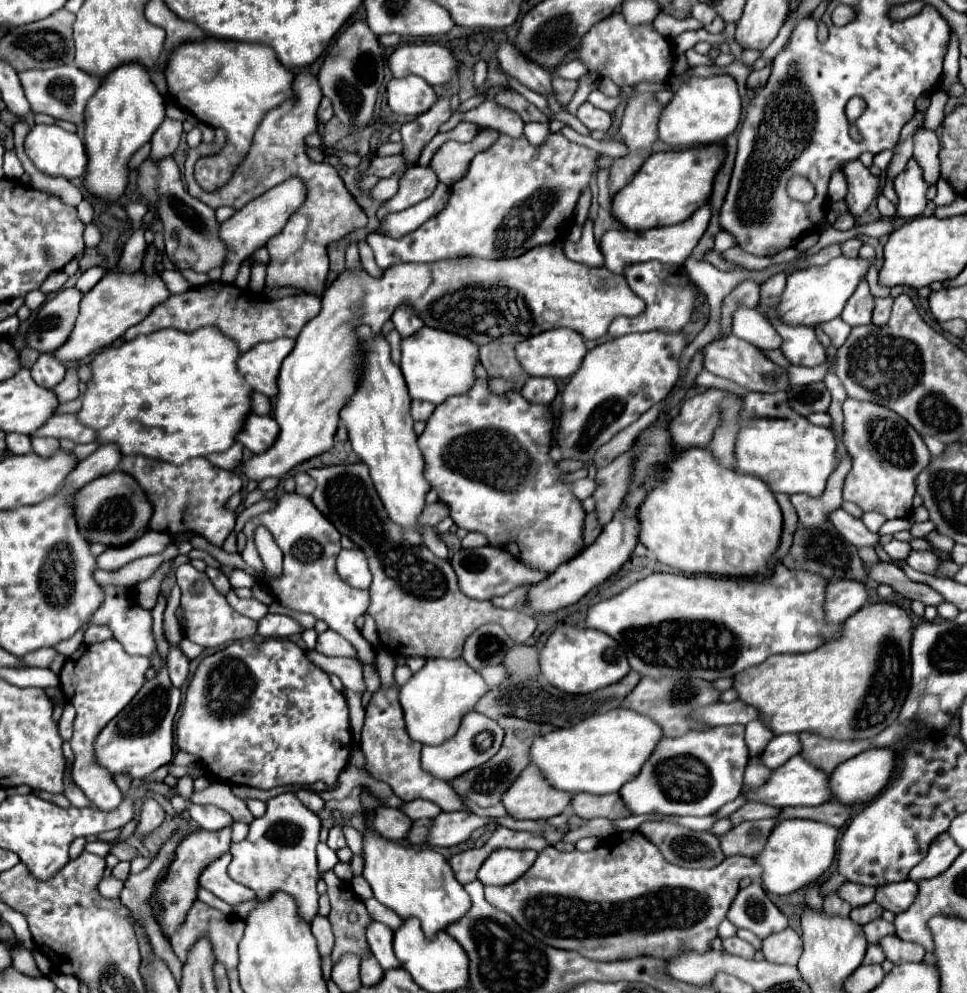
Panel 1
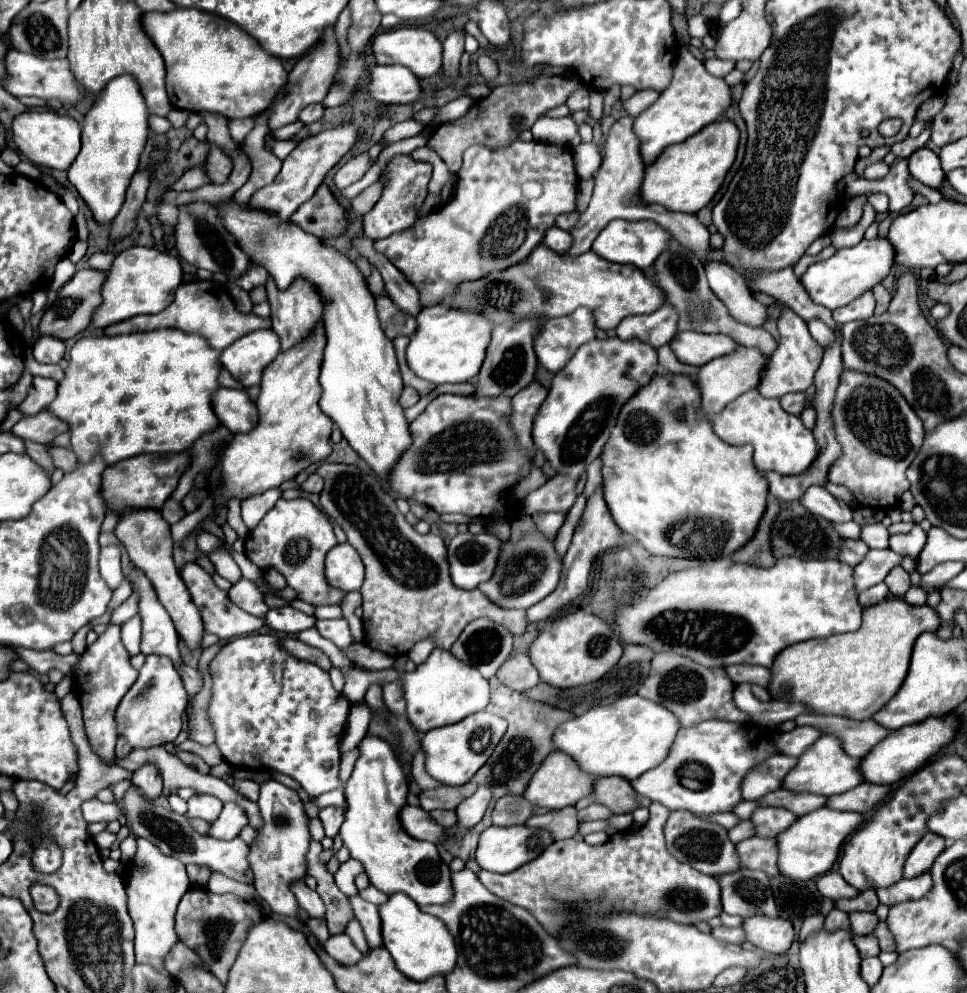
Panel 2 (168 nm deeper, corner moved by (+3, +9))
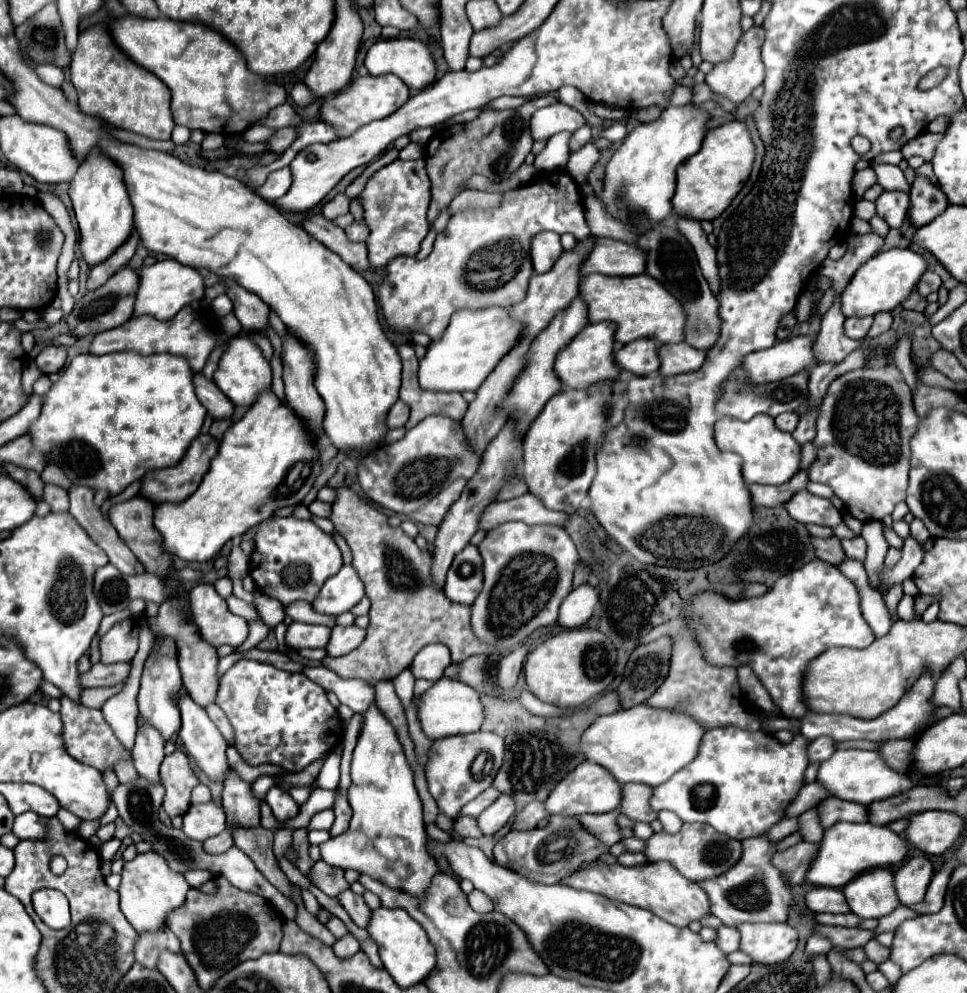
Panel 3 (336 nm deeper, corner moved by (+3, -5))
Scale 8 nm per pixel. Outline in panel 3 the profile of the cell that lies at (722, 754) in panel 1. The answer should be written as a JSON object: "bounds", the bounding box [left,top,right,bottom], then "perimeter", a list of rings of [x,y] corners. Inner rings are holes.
{"bounds":[651,726,807,840],"perimeter":[[[737,726],[707,730],[697,758],[655,788],[651,806],[671,810],[683,822],[709,824],[737,840],[761,836],[785,818],[787,806],[805,786],[807,744],[801,734],[783,744],[763,730],[749,732]]]}

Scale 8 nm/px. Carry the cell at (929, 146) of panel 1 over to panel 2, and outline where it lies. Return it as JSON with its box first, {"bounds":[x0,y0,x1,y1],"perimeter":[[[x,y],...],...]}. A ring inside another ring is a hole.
{"bounds":[909,148,945,190],"perimeter":[[[919,148],[909,156],[909,172],[915,180],[937,190],[945,180],[945,174],[939,166],[939,156],[931,148]]]}

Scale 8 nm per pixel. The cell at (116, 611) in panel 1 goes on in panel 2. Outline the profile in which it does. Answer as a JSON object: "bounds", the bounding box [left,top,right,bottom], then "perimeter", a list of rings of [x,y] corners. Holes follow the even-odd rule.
{"bounds":[121,614,141,654],"perimeter":[[[135,614],[133,618],[129,618],[127,622],[121,624],[121,640],[127,648],[129,654],[139,654],[139,644],[141,644],[141,616]]]}

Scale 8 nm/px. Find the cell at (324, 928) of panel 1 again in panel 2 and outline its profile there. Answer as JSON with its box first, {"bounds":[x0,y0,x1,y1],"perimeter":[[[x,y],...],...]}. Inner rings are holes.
{"bounds":[291,882,325,920],"perimeter":[[[295,882],[291,886],[299,906],[309,914],[309,918],[315,918],[315,920],[323,920],[325,918],[325,904],[321,900],[321,896],[315,892],[315,890],[309,890],[305,886],[305,882]]]}

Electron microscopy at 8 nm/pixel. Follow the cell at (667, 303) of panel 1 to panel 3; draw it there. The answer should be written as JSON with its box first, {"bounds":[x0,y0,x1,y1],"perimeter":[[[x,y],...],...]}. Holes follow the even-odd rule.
{"bounds":[617,338,659,376],"perimeter":[[[641,338],[637,342],[625,344],[617,354],[617,364],[635,376],[649,376],[659,370],[659,358],[657,358],[657,342],[651,338]]]}

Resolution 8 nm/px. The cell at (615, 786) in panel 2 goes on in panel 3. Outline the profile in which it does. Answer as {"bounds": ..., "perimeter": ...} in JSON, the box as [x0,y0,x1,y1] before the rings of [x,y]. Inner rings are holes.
{"bounds":[621,784,657,822],"perimeter":[[[623,784],[623,800],[621,812],[637,822],[653,822],[657,820],[657,812],[651,810],[649,798],[653,796],[653,788],[645,784]]]}

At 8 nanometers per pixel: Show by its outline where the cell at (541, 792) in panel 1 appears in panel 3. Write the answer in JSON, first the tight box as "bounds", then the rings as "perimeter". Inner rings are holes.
{"bounds":[545,762,621,816],"perimeter":[[[583,762],[577,766],[571,774],[567,774],[555,790],[549,794],[545,806],[549,814],[563,814],[563,816],[579,816],[579,814],[605,814],[615,810],[621,804],[621,784],[605,770],[603,766],[597,766],[595,762]]]}

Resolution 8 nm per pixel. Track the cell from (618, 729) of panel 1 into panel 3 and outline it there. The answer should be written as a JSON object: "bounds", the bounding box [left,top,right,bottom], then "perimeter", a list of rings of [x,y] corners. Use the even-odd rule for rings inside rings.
{"bounds":[581,704,705,786],"perimeter":[[[647,704],[599,716],[581,738],[581,752],[587,760],[605,766],[617,782],[641,782],[659,786],[697,756],[705,728],[689,714],[651,708]]]}

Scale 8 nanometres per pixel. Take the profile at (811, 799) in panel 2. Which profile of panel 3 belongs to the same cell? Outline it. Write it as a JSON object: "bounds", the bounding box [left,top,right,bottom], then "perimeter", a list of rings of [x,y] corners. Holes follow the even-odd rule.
{"bounds":[819,798,869,828],"perimeter":[[[827,798],[819,804],[819,812],[821,812],[821,826],[829,828],[831,824],[837,822],[869,822],[869,806],[861,806],[859,802],[845,802],[841,798]]]}

